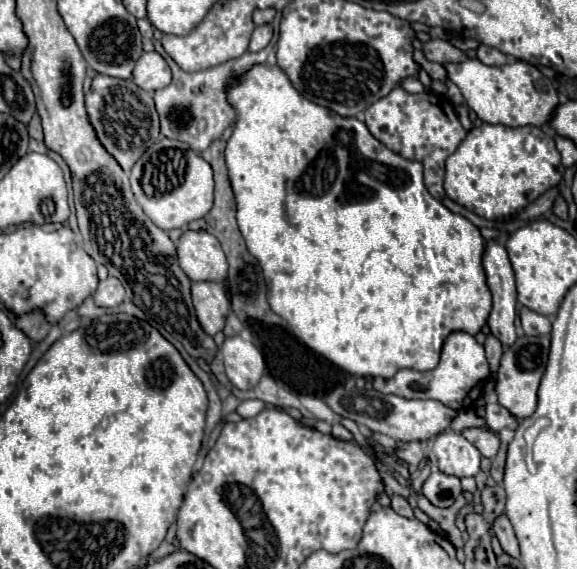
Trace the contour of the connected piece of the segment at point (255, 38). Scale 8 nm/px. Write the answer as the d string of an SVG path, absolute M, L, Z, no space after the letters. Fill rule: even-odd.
M268 24L258 26L258 28L254 30L254 34L252 34L252 40L250 40L250 48L248 48L248 50L250 50L250 52L258 52L258 50L266 48L270 40L272 40L272 28L270 28Z

